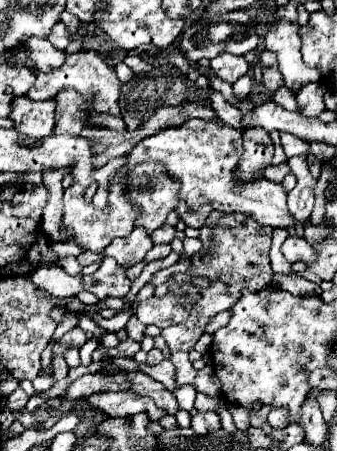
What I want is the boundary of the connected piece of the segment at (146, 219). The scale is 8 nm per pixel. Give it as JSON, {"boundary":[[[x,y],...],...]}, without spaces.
{"boundary":[[[152,161],[130,169],[130,185],[126,189],[130,189],[130,201],[140,209],[136,227],[144,227],[148,233],[162,227],[168,213],[178,205],[178,181],[166,177],[166,169]]]}

